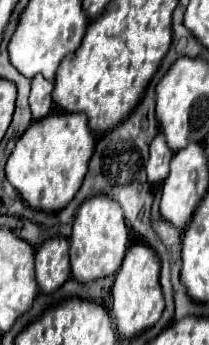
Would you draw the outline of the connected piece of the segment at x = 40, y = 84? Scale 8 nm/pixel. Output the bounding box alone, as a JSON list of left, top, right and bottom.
[30,76,54,120]

